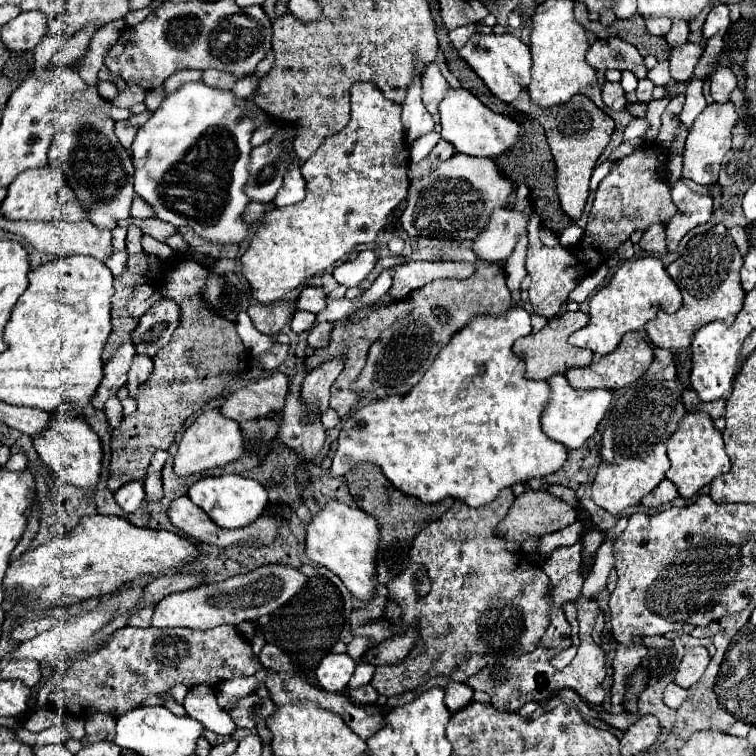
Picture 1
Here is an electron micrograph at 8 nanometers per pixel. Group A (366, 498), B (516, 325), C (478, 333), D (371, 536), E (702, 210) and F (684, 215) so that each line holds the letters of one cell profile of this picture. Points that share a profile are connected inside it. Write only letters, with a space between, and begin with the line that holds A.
A
B C
D
E F

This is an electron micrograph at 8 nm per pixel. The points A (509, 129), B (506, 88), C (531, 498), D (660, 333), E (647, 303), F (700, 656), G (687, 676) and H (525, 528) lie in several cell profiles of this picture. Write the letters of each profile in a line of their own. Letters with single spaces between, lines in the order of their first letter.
A
B
C H
D
E
F G

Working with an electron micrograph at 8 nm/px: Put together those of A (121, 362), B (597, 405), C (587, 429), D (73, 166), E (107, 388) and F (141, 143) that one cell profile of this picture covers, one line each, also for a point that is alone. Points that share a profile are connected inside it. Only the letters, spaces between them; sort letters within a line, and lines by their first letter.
A E
B C
D
F

